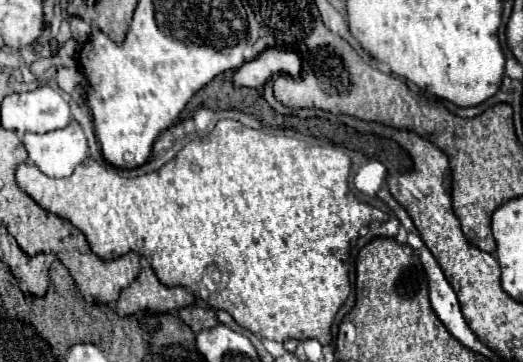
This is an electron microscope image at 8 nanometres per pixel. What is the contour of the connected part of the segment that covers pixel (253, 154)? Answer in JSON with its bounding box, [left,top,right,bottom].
[16,118,388,346]

